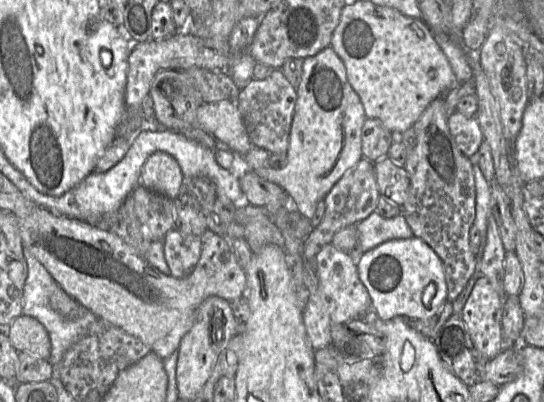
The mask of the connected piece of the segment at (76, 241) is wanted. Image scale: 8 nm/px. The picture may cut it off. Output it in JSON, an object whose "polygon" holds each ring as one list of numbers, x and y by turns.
{"polygon":[[45,207,37,208,30,216,18,219,23,248,29,250,68,295,98,319,139,339,163,360,178,349,182,337,194,324,199,305,205,299,218,296,232,303,242,297,247,288,245,272,238,264,230,242,210,231,202,236,201,257,193,272,188,277,177,279,166,276,151,266,145,258,108,229,56,214]]}

